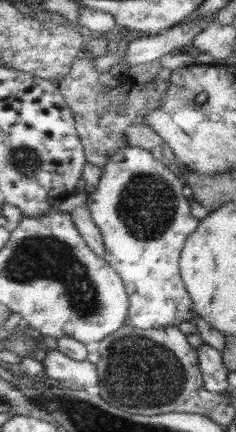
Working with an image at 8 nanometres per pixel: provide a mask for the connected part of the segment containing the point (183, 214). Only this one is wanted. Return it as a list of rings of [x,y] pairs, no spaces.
[[[129,146],[121,148],[111,162],[102,169],[100,180],[87,203],[95,224],[104,236],[104,257],[119,271],[130,294],[130,316],[126,325],[147,330],[161,330],[167,326],[178,326],[186,320],[194,322],[194,303],[182,280],[180,261],[182,252],[191,234],[199,228],[201,219],[191,214],[191,198],[185,196],[186,182],[180,174],[171,172],[165,163],[158,160],[149,150]]]

